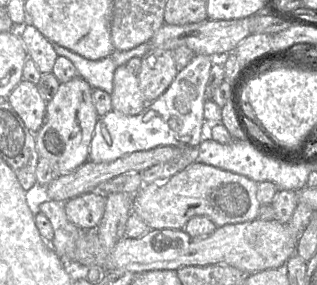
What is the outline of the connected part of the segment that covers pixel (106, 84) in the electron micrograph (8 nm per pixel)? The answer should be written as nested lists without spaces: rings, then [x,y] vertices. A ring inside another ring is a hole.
[[[51,42],[58,56],[69,59],[78,71],[78,75],[85,79],[92,88],[99,88],[111,94],[114,87],[114,73],[117,66],[112,56],[99,60],[89,60],[54,42]]]

